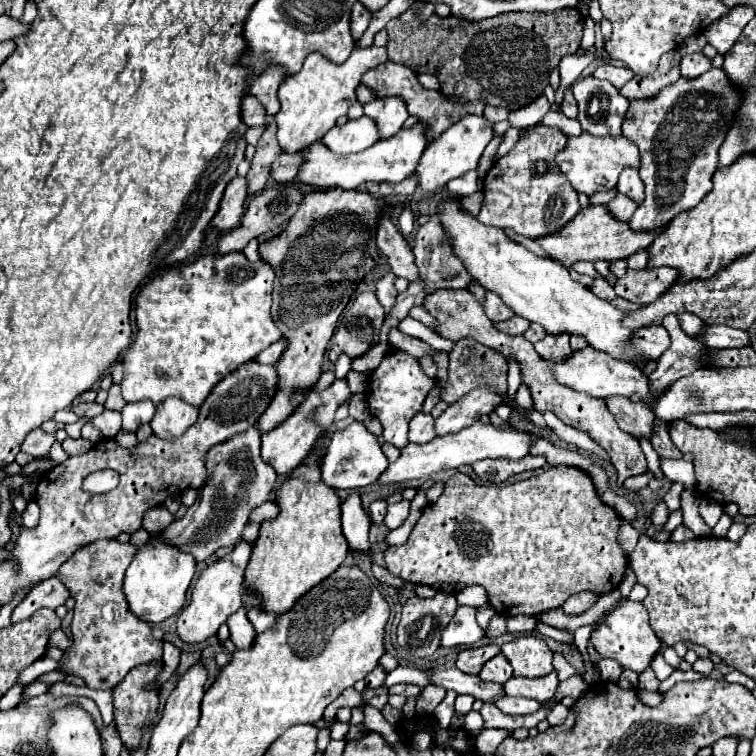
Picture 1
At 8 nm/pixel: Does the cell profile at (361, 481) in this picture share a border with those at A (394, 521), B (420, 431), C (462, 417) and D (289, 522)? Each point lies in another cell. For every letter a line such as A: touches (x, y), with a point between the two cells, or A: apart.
A: apart
B: apart
C: apart
D: touches (321, 477)

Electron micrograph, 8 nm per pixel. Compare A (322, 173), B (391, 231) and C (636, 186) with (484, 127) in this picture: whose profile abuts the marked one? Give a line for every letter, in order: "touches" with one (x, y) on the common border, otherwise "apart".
A: touches (419, 158)
B: apart
C: apart

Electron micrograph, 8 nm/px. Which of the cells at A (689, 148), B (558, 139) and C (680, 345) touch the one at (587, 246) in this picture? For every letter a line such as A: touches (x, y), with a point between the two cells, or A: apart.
A: touches (640, 230)
B: touches (563, 227)
C: apart

